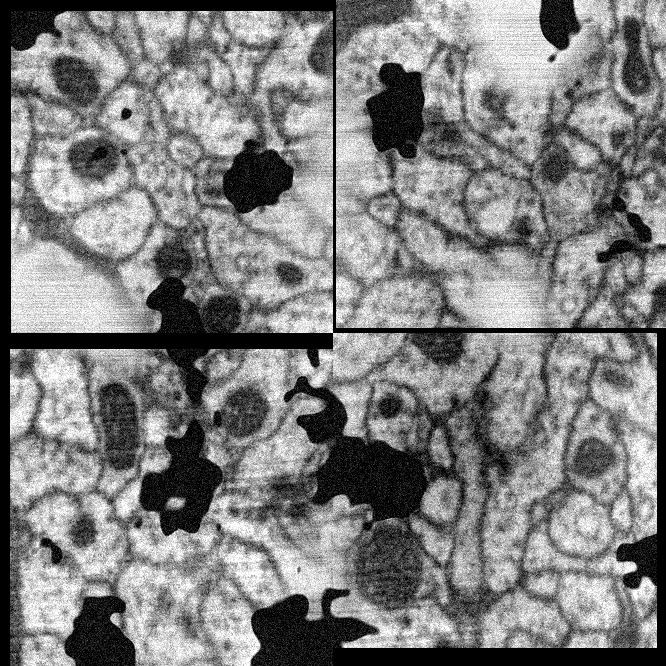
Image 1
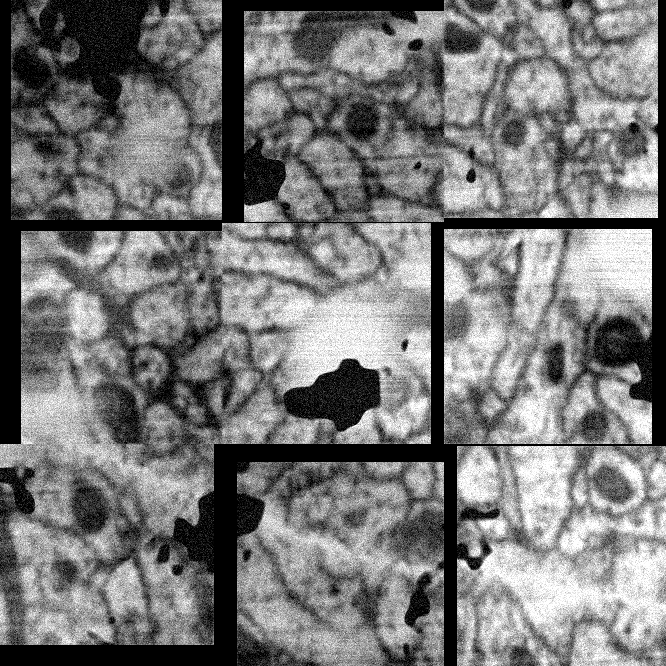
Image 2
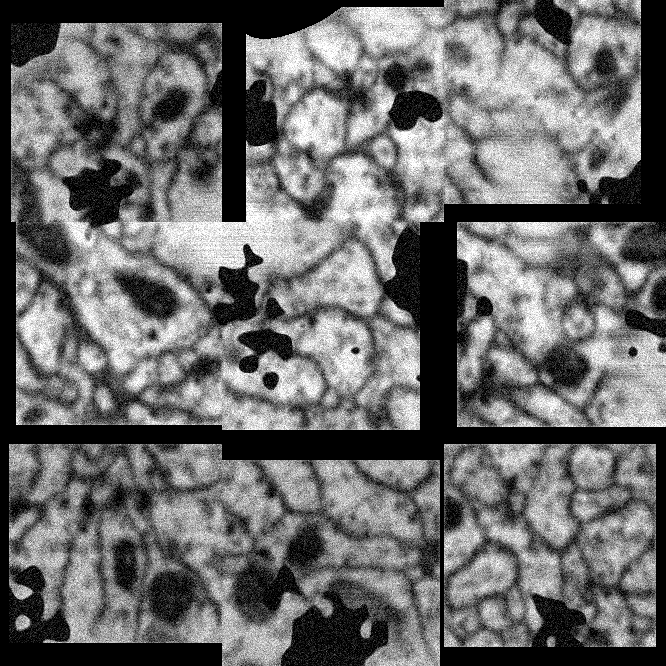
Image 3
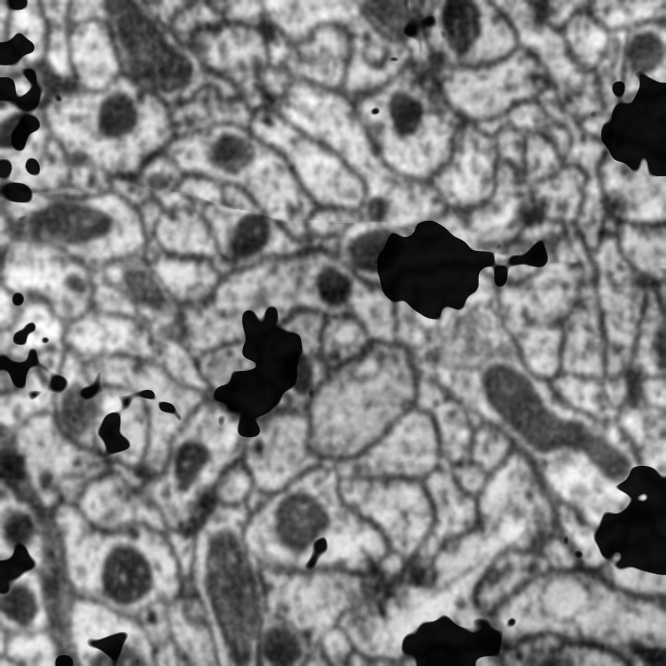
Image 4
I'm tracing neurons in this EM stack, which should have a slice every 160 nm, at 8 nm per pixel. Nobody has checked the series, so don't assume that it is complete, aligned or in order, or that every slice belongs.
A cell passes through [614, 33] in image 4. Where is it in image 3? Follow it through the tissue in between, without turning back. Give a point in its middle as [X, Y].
[576, 572]

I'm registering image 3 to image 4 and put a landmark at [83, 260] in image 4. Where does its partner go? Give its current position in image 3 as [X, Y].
[457, 96]

